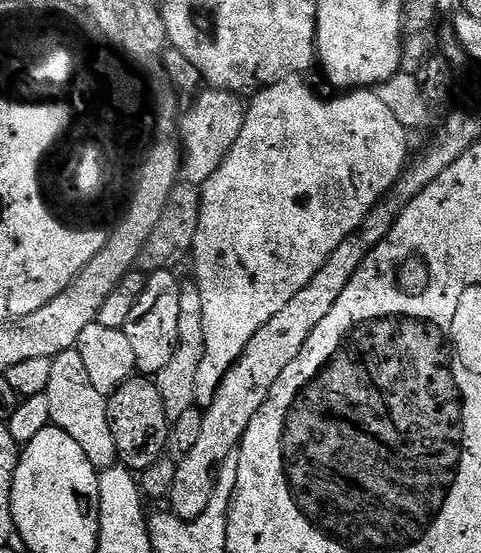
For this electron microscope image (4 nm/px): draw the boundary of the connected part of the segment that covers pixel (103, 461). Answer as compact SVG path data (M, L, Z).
M78 347L57 354L55 359L51 361L51 365L53 371L49 374L49 386L45 393L49 398L51 424L65 430L69 434L69 438L73 438L73 442L77 442L77 446L81 446L81 450L85 450L85 458L95 469L116 467L119 451L117 450L117 442L113 442L113 430L107 413L107 401L104 393L95 389L93 382L89 382L89 373L85 371L85 362L81 359Z

